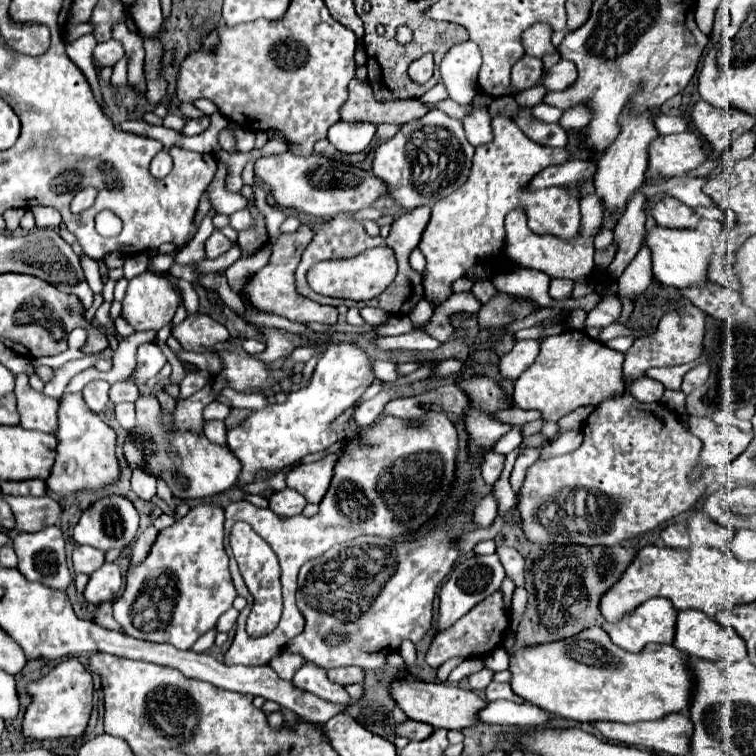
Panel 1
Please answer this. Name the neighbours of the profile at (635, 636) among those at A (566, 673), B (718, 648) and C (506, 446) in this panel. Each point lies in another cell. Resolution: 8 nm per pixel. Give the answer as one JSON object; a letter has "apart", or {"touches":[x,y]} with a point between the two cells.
{"A":{"touches":[631,651]},"B":{"touches":[675,627]},"C":"apart"}

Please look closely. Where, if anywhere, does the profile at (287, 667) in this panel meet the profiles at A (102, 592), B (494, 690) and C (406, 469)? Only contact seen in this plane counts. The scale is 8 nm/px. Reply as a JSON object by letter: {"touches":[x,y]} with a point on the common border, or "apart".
{"A":"apart","B":"apart","C":{"touches":[274,656]}}

